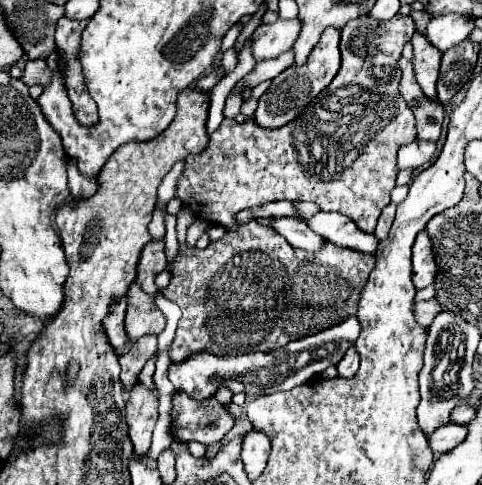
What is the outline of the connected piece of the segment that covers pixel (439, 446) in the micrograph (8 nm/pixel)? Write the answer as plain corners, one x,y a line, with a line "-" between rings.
448,423
448,425
442,425
442,429
436,429
428,437
428,445
434,453
446,453
454,449
460,441
464,441
464,437
466,437
466,427

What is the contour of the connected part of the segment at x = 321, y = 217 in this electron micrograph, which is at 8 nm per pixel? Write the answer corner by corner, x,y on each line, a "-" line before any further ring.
320,211
310,221
306,221
316,233
324,239
336,243
338,247
350,247
362,253
374,253
378,239
374,235
362,233
350,217
342,217
340,213
324,213

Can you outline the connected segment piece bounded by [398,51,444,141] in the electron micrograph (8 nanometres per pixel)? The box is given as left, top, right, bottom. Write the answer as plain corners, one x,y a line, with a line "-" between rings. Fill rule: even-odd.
404,51
404,55
398,59
398,67
402,71
400,79
400,95
402,99
410,105
414,117
416,117
416,129
418,141
436,141
440,137
442,129
442,119
444,119
444,109
440,103
430,101
424,97
420,91
414,73
412,73
412,63
410,63
410,51

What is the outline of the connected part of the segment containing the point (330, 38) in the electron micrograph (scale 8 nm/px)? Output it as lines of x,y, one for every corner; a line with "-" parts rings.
324,29
318,45
312,49
310,57
306,59
304,65
292,67
282,71
278,77
272,79
268,91
258,99
258,109
254,113
254,119
262,127
282,127
298,113
324,89
330,85
330,81
336,77
340,69
340,31
338,29

